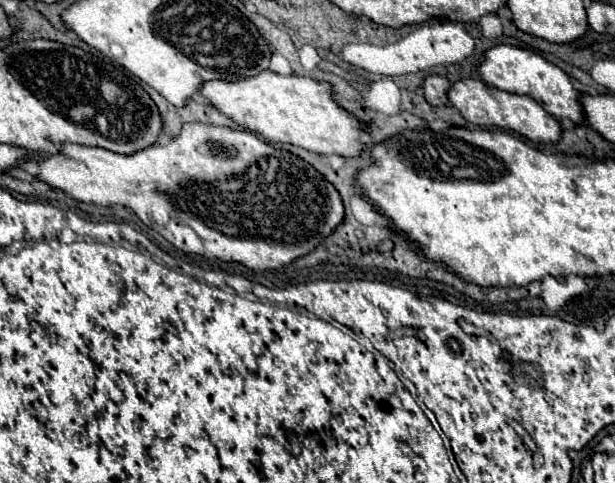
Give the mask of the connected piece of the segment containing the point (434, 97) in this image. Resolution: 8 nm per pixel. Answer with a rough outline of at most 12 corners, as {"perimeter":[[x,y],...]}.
{"perimeter":[[429,75],[423,97],[429,105],[447,105],[445,77]]}

